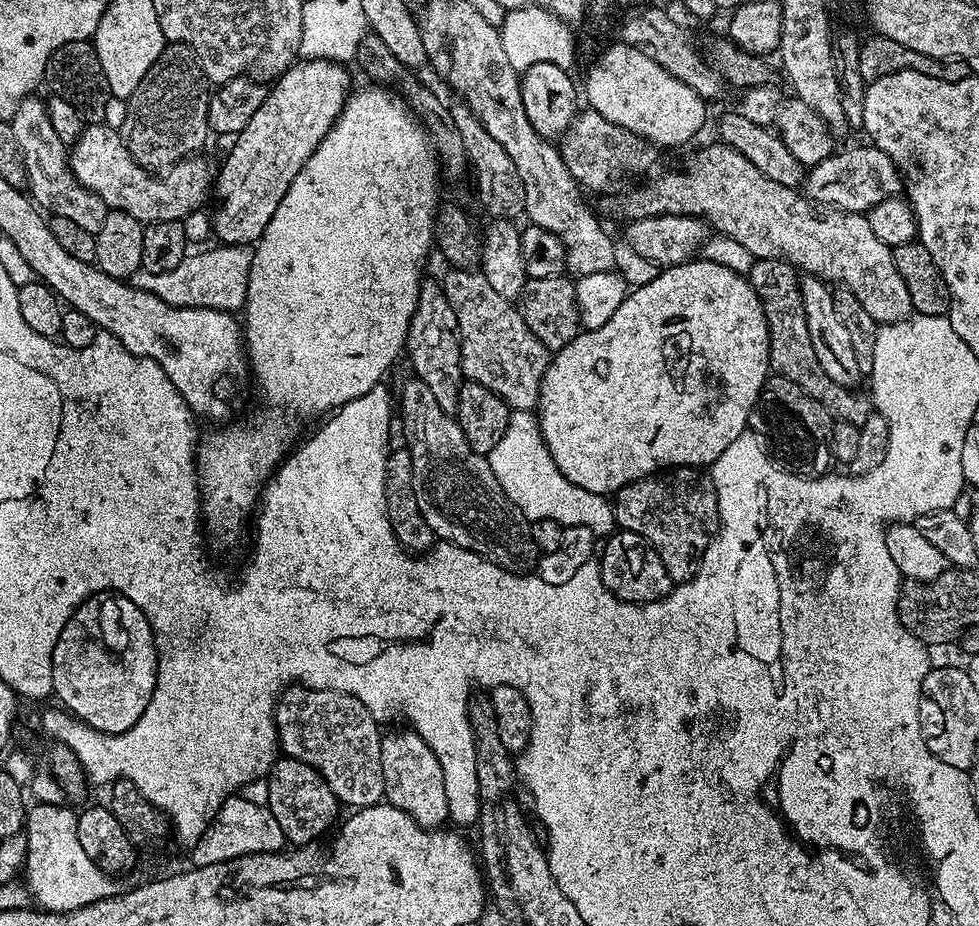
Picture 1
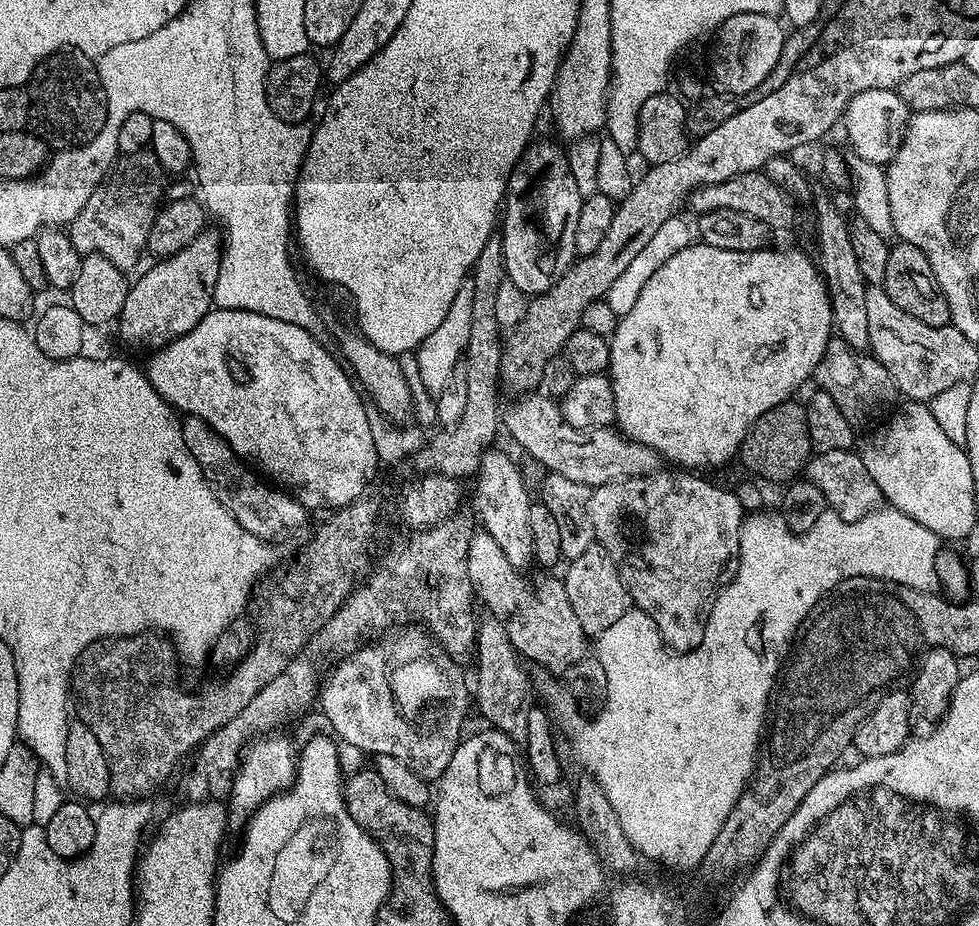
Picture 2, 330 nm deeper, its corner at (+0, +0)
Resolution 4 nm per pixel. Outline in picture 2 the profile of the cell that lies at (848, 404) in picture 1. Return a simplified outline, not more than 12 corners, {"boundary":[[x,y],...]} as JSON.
{"boundary":[[839,338],[814,373],[819,391],[854,426],[879,421],[898,400],[875,356]]}

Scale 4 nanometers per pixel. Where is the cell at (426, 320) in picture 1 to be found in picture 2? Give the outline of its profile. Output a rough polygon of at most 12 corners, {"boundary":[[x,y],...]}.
{"boundary":[[496,446],[480,460],[483,531],[515,568],[532,564],[520,468]]}

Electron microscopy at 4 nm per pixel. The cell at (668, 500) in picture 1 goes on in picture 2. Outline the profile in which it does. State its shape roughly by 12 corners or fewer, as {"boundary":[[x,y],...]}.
{"boundary":[[688,470],[592,489],[595,543],[693,652],[745,511]]}

